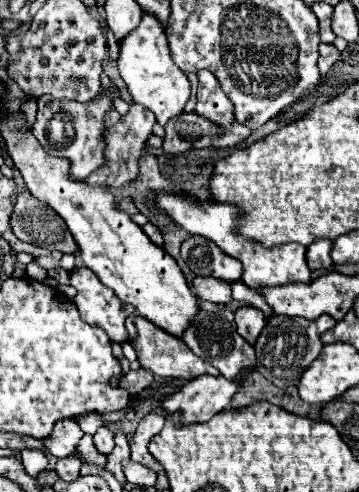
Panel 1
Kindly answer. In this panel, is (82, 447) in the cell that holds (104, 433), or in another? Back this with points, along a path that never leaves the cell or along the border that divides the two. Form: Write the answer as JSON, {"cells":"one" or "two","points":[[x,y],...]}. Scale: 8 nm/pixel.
{"cells":"two","points":[[93,437],[93,442],[95,443],[95,448],[97,448],[97,452],[100,452],[102,455],[105,455],[107,457]]}

